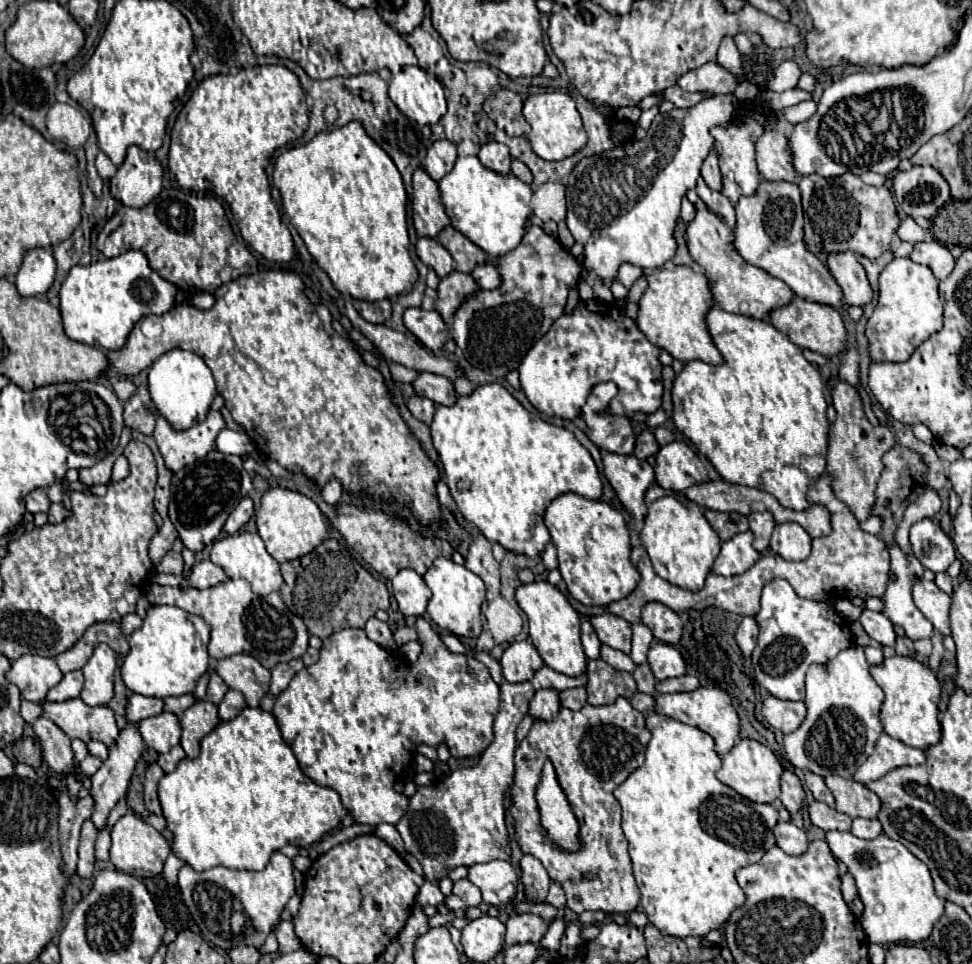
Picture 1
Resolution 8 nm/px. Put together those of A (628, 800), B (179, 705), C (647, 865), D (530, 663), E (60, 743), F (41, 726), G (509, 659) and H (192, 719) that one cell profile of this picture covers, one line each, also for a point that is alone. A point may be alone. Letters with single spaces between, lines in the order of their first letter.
A C
B
D G
E F
H

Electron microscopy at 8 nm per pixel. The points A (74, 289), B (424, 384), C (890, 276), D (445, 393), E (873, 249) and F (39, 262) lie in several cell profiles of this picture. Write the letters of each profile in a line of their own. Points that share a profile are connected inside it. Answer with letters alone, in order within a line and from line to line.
A
B D
C
E
F

